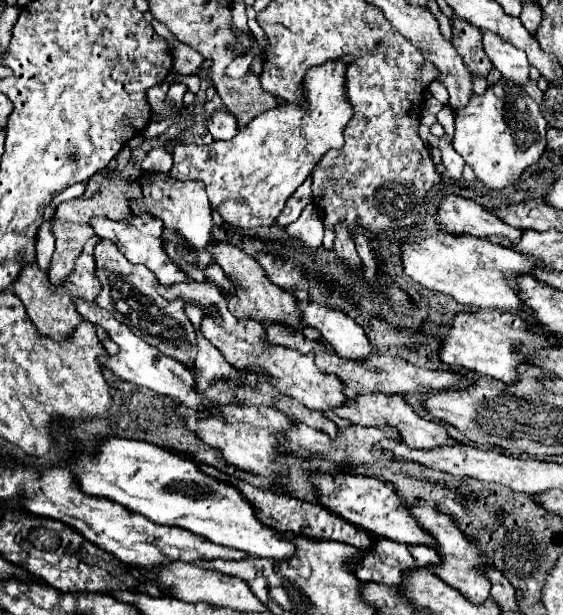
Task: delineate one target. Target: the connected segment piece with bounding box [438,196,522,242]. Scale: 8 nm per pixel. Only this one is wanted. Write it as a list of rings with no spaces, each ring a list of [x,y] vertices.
[[[446,196],[440,204],[438,222],[446,232],[452,234],[472,234],[480,238],[502,236],[510,242],[518,242],[522,230],[508,226],[494,212],[476,204],[474,200],[464,200],[458,196]]]

